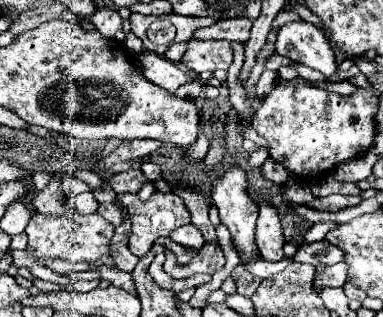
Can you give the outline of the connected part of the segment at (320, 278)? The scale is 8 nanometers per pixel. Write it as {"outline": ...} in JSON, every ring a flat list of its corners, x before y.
{"outline":[[338,262,334,266,326,266,322,272,316,272,314,290,318,292,318,288,322,288,322,284,326,284,330,288,338,288,338,286,344,286,344,282,346,282,346,264]]}

